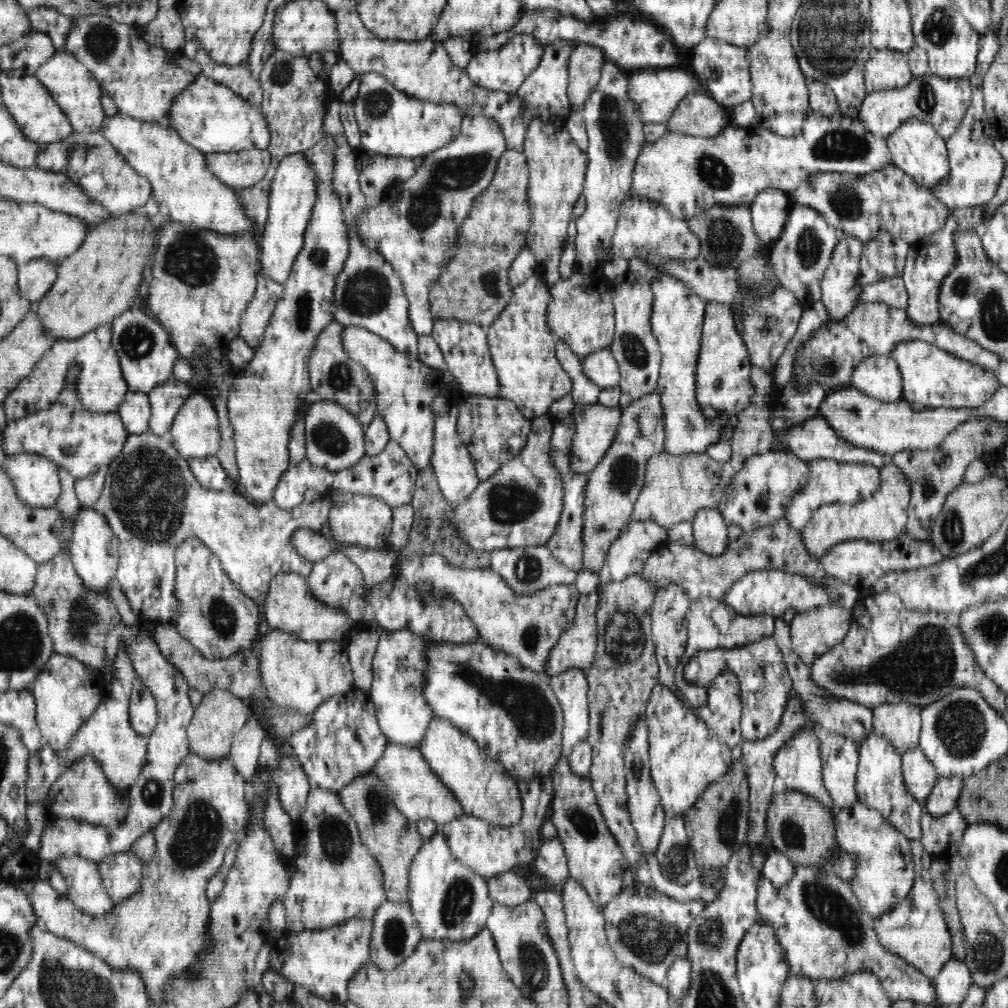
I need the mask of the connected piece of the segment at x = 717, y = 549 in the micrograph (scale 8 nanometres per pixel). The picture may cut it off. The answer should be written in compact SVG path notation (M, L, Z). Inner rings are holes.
M717 509L698 510L692 518L694 545L708 556L720 556L728 548L728 525Z

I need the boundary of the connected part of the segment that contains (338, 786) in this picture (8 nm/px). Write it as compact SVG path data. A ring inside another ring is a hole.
M356 690L328 698L309 716L308 726L292 734L290 747L312 787L333 792L342 790L360 774L368 772L388 746L368 695L363 694L360 698L360 692L358 695Z

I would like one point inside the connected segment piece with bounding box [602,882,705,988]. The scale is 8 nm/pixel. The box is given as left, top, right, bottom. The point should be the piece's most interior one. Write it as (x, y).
(647, 930)

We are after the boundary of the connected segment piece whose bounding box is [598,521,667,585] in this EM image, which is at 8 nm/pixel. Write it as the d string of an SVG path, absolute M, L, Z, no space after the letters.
M632 521L612 543L600 568L599 584L640 573L646 559L667 540L667 529L654 521Z

